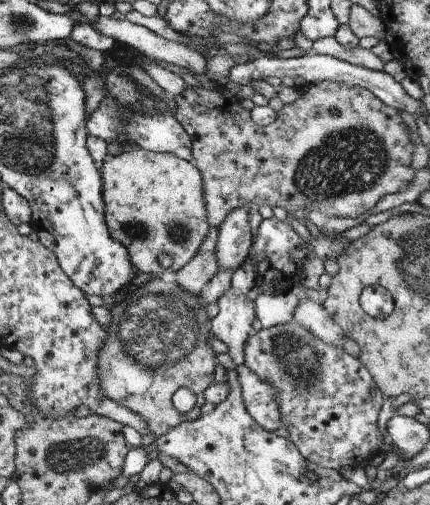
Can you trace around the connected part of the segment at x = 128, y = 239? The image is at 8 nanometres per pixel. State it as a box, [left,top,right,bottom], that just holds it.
[99,148,209,275]

